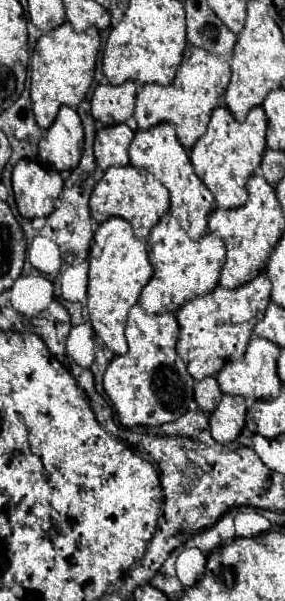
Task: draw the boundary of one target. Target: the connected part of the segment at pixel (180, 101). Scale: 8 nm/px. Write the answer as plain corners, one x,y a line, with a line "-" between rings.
189,45
183,53
183,63
171,85
143,83
137,87
137,101
135,101
133,117
141,129
157,121
173,123
179,141
185,147
191,147
203,135
203,127
207,127
209,115
213,113
213,109
223,103
223,91
227,89
229,81
231,81
229,57
213,55
201,47

